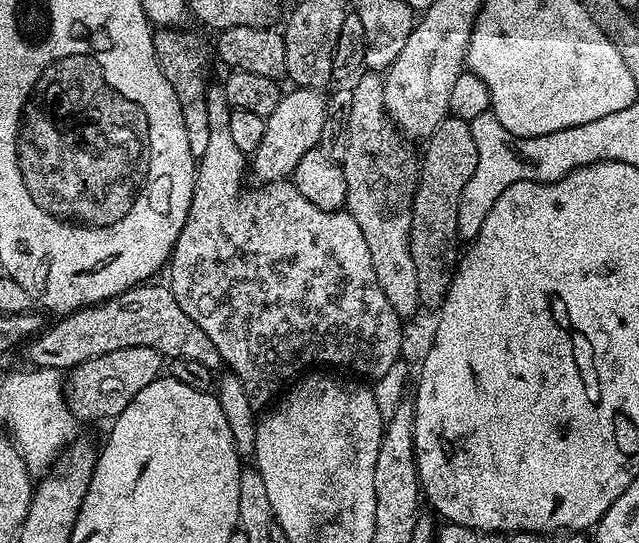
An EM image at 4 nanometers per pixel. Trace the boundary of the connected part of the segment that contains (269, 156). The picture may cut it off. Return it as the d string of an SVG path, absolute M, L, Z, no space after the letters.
M292 87L281 96L278 107L274 107L274 111L266 118L266 135L262 135L262 143L258 147L256 153L250 157L250 173L257 177L257 182L267 183L269 181L283 181L291 178L301 162L302 157L311 149L317 148L320 144L320 136L322 135L322 125L326 123L326 115L328 114L328 102L325 94L318 89L301 89Z

